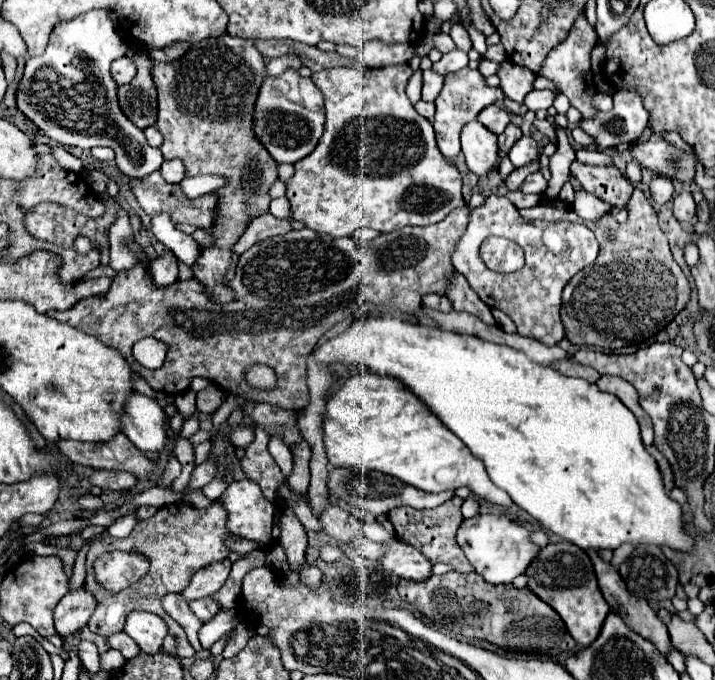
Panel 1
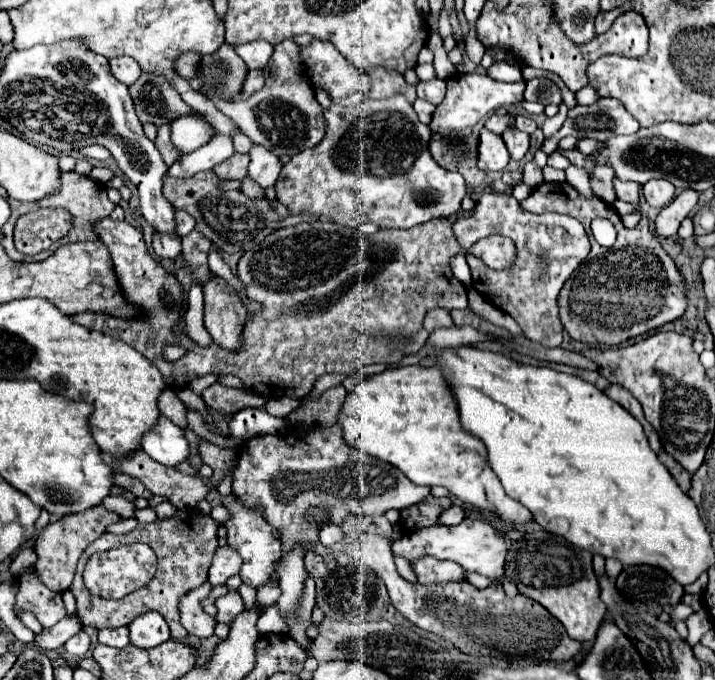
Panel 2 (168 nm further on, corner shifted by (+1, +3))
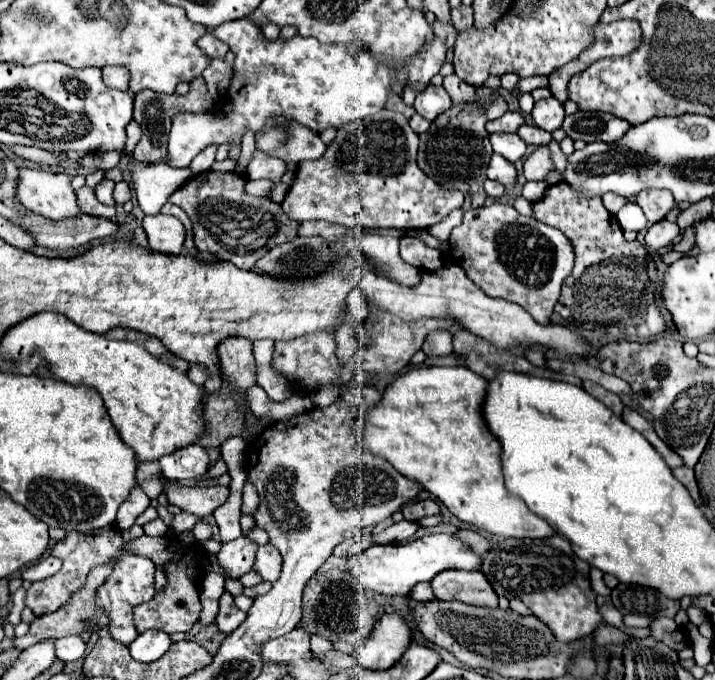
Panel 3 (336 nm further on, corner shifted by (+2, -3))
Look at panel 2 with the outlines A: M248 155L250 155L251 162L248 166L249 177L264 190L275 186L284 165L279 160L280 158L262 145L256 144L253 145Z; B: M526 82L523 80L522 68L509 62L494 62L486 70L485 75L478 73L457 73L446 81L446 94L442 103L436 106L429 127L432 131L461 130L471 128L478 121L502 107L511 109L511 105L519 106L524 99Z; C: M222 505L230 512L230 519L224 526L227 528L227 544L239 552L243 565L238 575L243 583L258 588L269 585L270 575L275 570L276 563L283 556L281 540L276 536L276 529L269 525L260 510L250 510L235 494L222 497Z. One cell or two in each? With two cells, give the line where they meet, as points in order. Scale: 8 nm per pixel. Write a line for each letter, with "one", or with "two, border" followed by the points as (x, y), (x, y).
A: one
B: two, border (486, 74), (496, 80), (522, 80)
C: one

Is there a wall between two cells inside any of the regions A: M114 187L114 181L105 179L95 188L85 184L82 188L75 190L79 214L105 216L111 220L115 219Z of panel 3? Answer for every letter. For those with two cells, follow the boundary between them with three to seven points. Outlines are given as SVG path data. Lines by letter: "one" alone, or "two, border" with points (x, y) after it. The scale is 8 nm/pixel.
A: two, border (95, 188), (94, 194), (96, 197), (101, 202), (113, 206)

